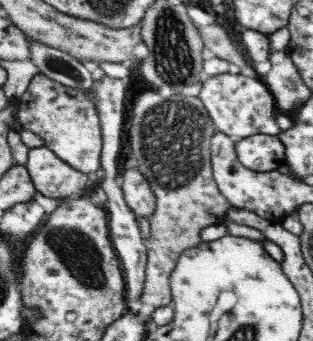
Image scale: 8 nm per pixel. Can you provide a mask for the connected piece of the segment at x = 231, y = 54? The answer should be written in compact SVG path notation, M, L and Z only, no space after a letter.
M193 24L197 27L201 35L200 41L202 41L202 47L204 47L204 49L210 50L217 58L234 63L242 72L249 73L251 77L260 79L259 76L254 73L254 70L252 70L252 63L248 59L244 59L240 51L238 51L238 47L230 41L230 37L224 33L222 27L214 24L208 26Z

